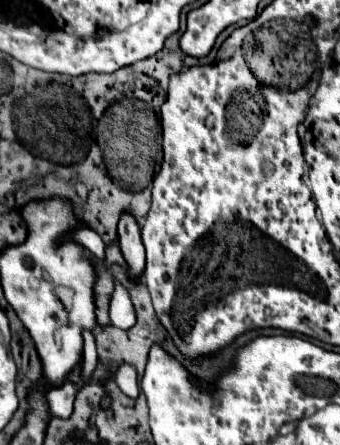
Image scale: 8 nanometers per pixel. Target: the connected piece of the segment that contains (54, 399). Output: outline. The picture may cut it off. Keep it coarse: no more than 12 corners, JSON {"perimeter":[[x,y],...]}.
{"perimeter":[[63,384],[49,392],[51,416],[69,418],[83,384]]}

